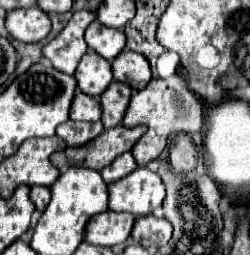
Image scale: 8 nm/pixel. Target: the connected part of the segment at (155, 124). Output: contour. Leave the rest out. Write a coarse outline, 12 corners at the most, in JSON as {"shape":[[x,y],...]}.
{"shape":[[184,77],[152,79],[122,123],[148,127],[132,149],[154,161],[172,133],[198,133],[202,101]]}

